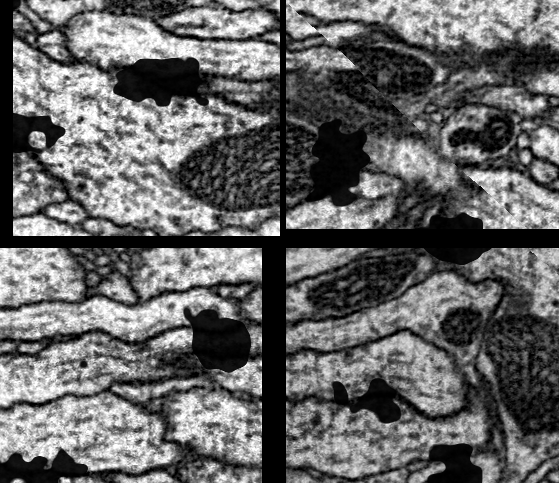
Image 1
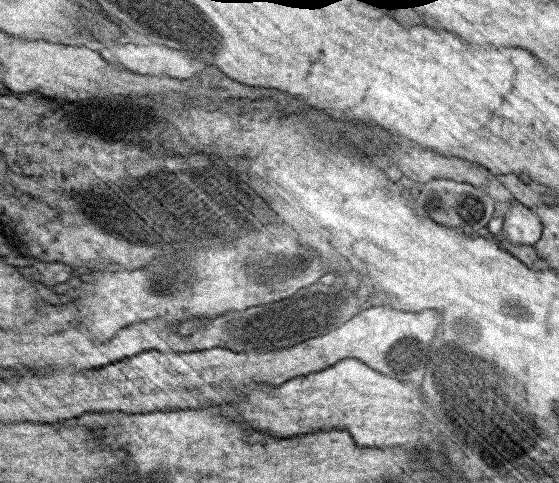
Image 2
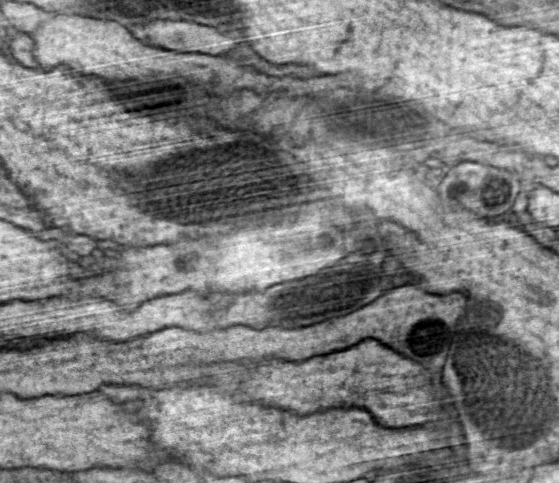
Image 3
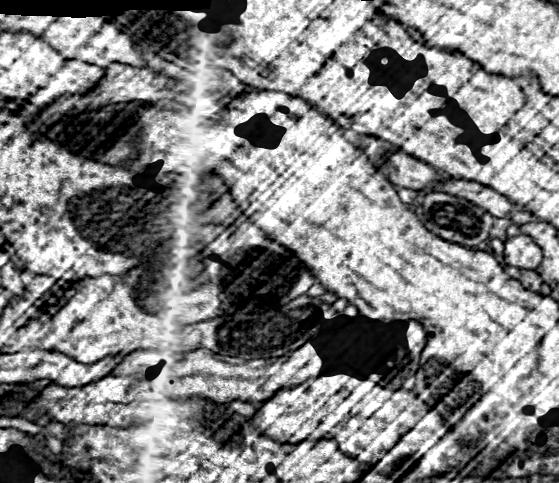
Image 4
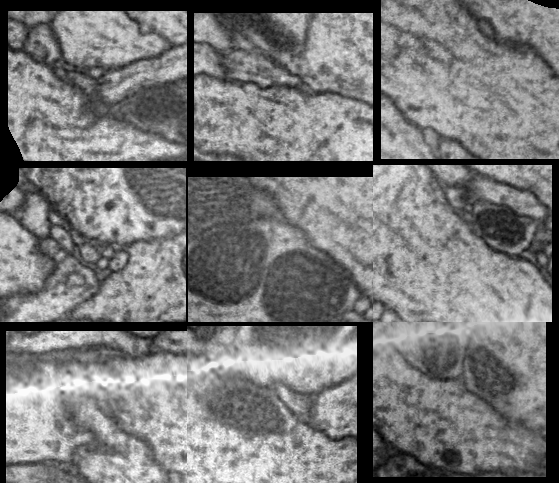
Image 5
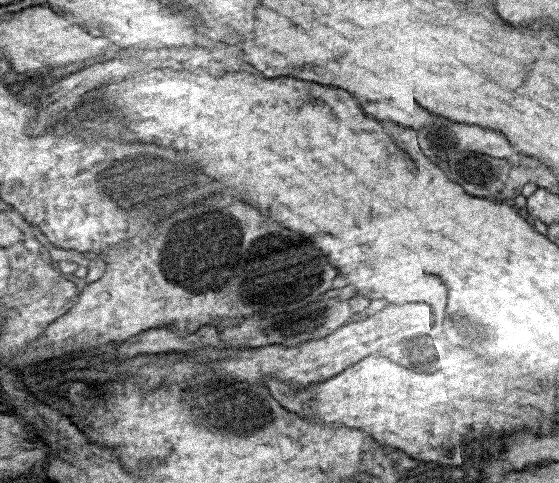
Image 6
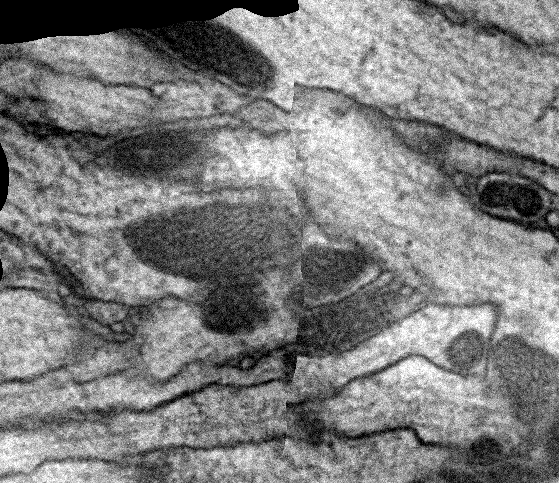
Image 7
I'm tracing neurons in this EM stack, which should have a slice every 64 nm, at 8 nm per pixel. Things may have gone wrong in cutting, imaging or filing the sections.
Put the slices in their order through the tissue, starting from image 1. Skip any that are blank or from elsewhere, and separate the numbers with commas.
1, 3, 2, 7, 4, 5, 6

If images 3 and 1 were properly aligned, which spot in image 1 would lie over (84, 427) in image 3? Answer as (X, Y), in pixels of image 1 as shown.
(96, 429)

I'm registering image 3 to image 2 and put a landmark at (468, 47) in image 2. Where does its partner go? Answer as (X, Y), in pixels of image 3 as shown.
(497, 30)

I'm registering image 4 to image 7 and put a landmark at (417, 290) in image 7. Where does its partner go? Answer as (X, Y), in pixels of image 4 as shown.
(353, 302)

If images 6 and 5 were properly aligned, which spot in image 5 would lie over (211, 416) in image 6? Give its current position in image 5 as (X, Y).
(218, 411)

